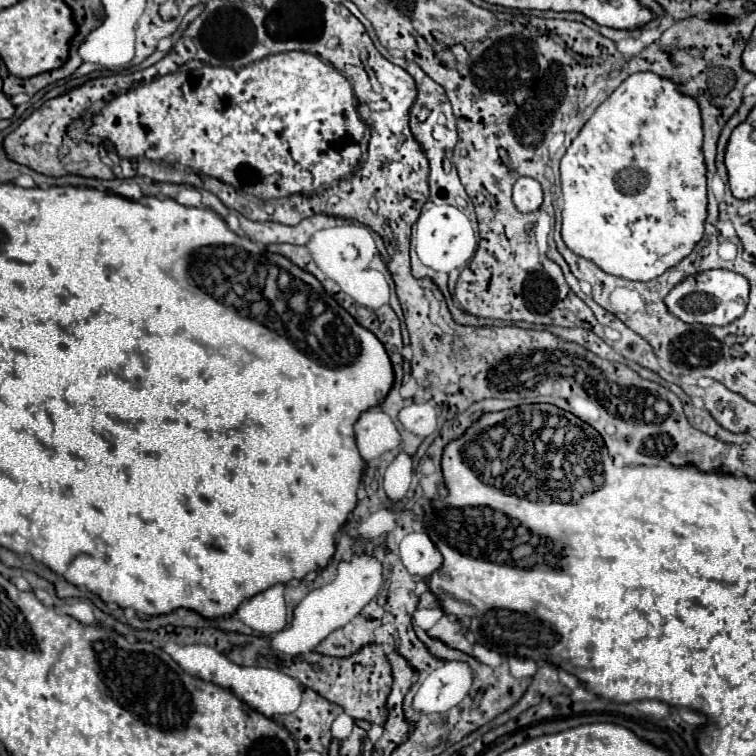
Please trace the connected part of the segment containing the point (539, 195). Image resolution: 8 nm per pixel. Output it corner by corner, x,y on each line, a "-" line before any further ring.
519,178
513,186
513,202
519,212
535,212
543,202
543,188
533,178

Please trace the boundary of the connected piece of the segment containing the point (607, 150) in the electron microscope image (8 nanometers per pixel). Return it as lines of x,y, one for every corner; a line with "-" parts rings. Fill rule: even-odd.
637,72
623,80
587,120
561,158
561,236
567,248
589,258
607,274
639,282
649,282
687,258
703,238
707,220
707,166
701,144
699,104
679,92
671,78

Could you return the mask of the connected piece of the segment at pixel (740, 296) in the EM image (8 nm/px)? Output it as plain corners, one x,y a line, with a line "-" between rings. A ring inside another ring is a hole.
707,270
701,274
693,274
679,282
665,298
665,304
671,314
681,318
683,322
699,322
707,326
727,326
735,318
739,318
749,302
749,280
731,270

